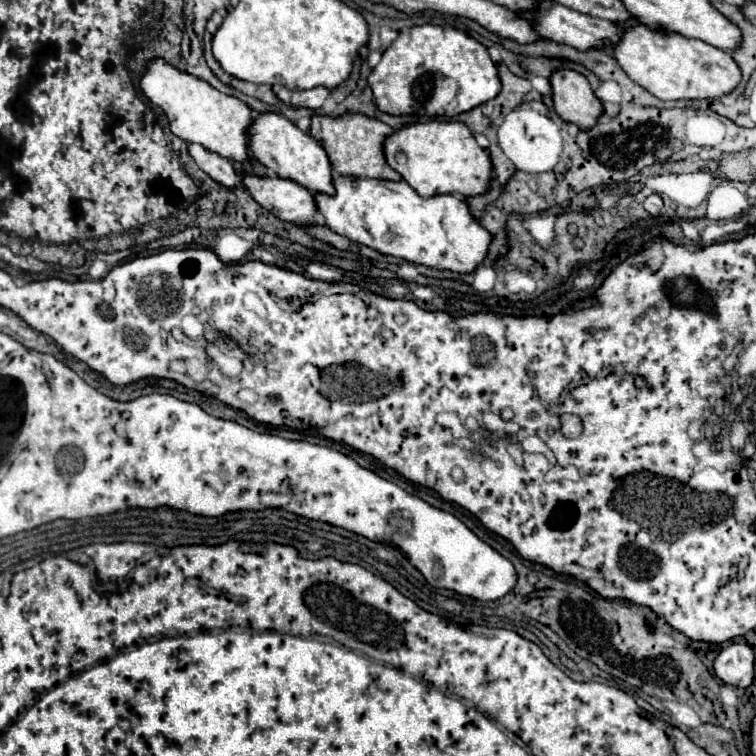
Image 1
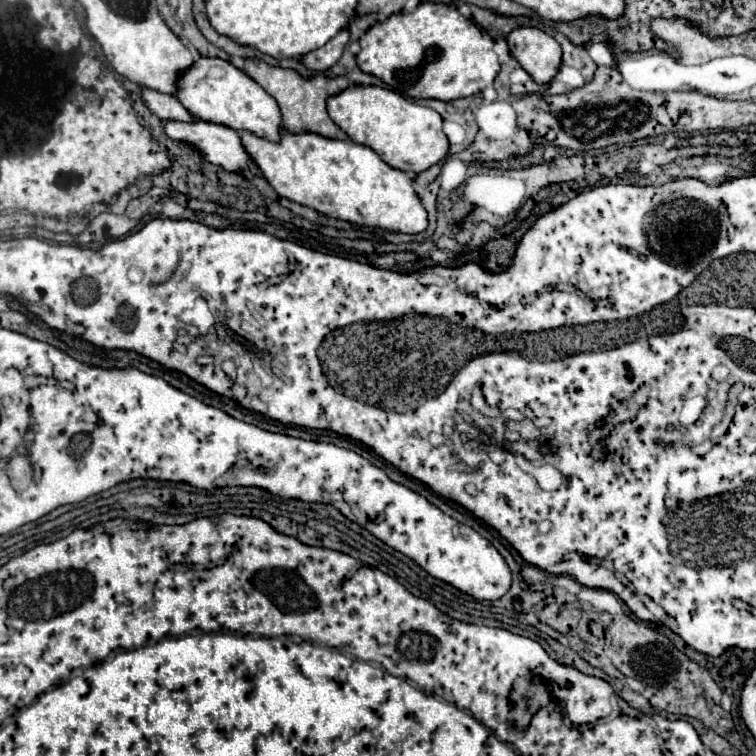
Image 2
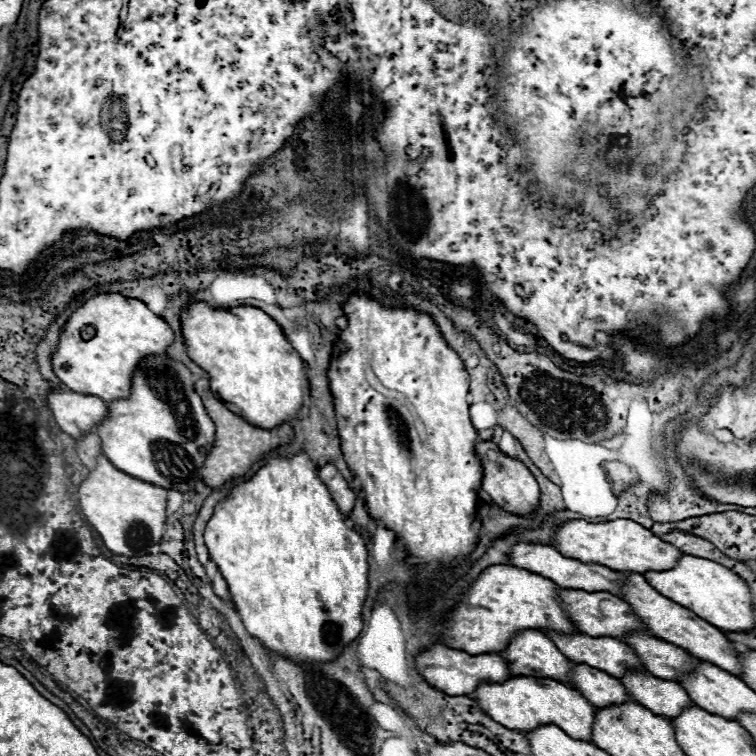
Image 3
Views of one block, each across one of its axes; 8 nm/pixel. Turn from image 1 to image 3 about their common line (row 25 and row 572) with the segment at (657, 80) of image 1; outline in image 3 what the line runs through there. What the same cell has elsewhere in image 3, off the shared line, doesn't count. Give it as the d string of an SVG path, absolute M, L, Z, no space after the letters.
M568 520L554 526L554 542L556 550L562 556L604 564L608 568L616 568L618 572L638 572L644 574L648 570L668 570L672 568L682 552L654 536L648 528L632 522L632 520L612 520L612 522L586 522L586 520Z

